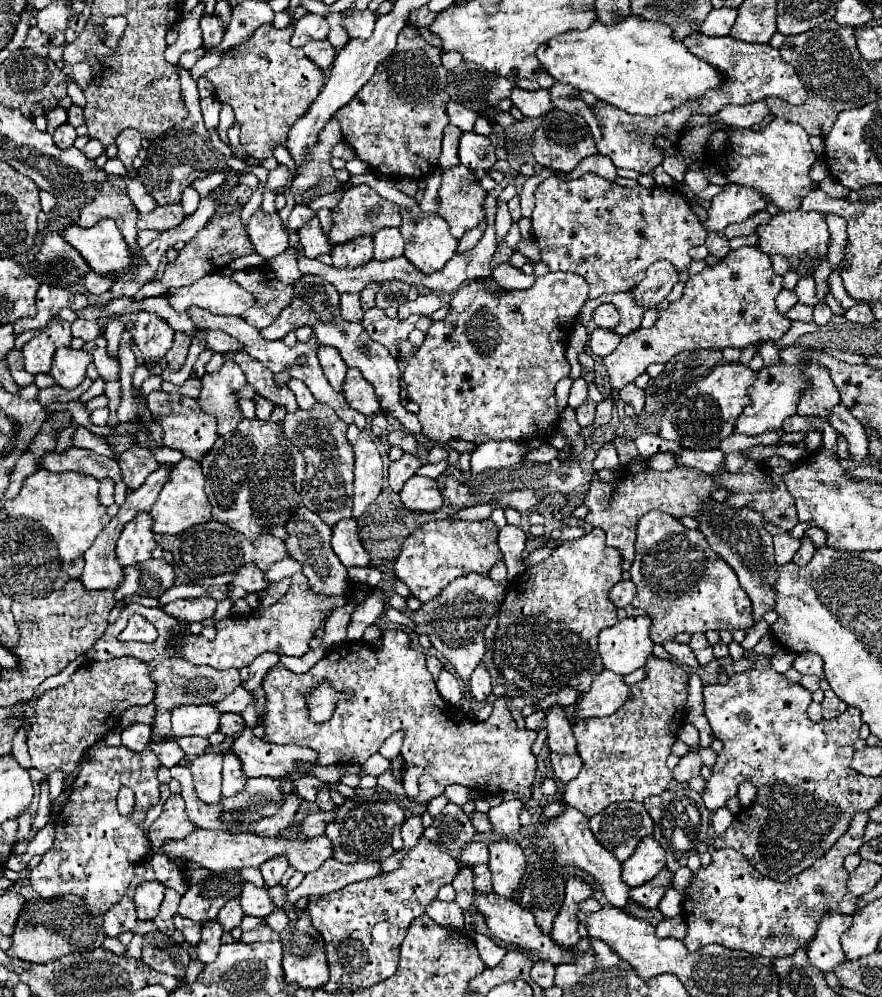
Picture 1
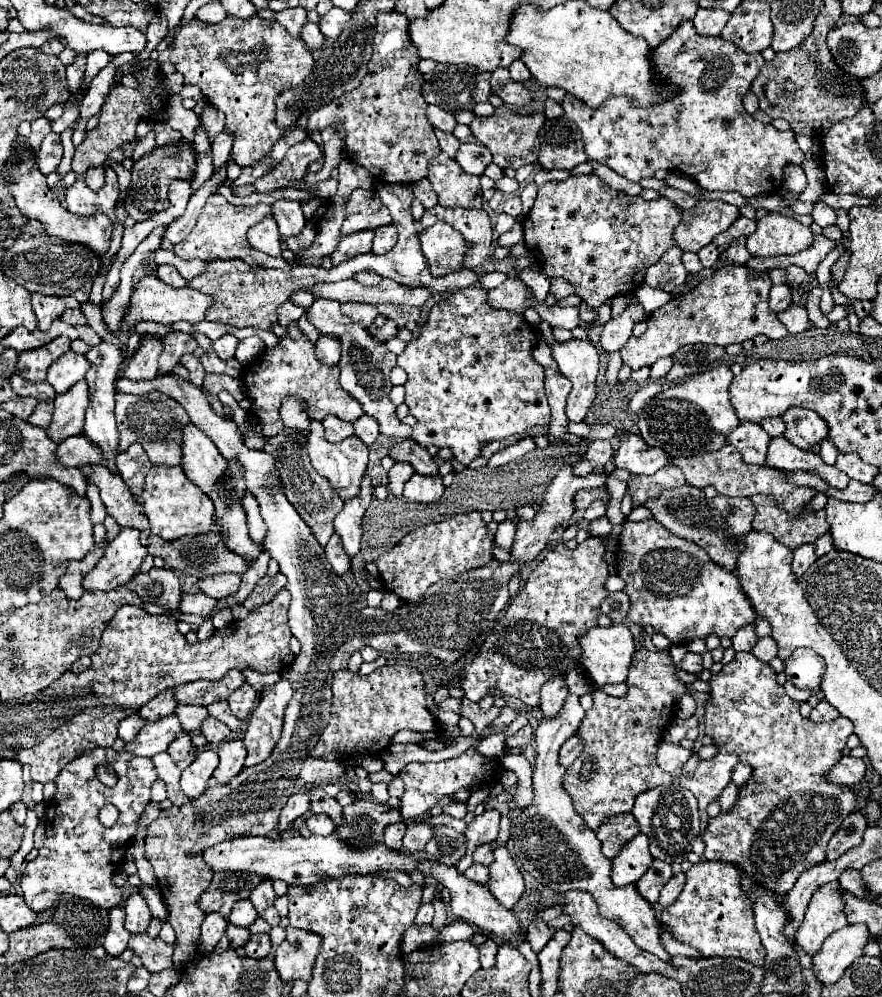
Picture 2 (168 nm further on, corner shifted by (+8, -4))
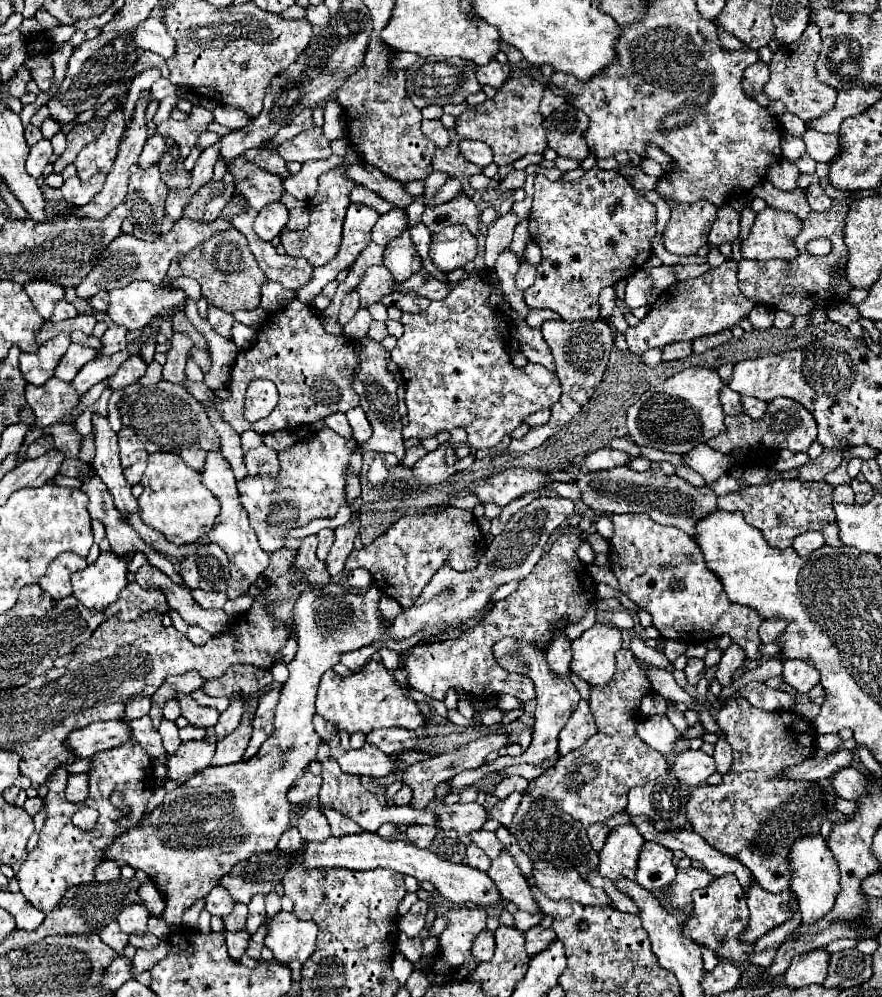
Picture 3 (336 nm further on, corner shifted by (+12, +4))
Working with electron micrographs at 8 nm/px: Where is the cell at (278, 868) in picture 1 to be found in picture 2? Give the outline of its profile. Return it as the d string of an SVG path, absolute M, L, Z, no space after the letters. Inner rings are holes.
M267 879L265 883L261 883L261 885L251 893L249 899L251 899L251 903L253 903L255 909L257 909L257 915L261 915L267 907L271 907L273 901L275 901L275 893L273 893L271 881Z

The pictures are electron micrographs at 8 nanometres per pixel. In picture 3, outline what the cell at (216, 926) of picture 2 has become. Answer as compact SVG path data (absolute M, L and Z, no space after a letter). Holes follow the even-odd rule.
M213 887L213 891L205 897L205 911L217 917L229 915L229 911L233 911L233 905L235 901L229 897L229 893L223 887Z

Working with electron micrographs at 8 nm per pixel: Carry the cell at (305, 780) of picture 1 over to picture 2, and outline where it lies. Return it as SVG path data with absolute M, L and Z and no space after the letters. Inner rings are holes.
M321 787L311 789L311 811L329 815L333 819L335 827L341 827L341 823L343 823L343 807L333 797L329 797Z

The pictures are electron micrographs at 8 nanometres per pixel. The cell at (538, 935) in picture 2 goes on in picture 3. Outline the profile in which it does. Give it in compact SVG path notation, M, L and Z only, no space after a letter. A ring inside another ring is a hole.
M535 925L535 927L527 929L525 931L525 949L527 949L527 955L533 957L535 953L543 951L553 939L555 939L555 931L553 929L547 929L547 927L541 927L541 925Z

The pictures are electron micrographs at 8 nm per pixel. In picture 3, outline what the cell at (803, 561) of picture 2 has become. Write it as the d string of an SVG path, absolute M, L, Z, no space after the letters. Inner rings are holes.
M811 531L811 533L803 533L801 537L797 537L795 543L793 543L793 549L795 549L801 557L805 557L805 555L813 553L815 549L819 549L819 547L823 547L823 545L825 545L825 539L823 539L821 531Z

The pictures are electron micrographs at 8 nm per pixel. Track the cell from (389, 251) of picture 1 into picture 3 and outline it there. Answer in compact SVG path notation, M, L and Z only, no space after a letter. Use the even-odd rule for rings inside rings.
M391 209L385 215L379 215L375 227L373 227L373 241L381 247L385 247L391 239L401 235L401 231L407 227L407 217L401 209Z

